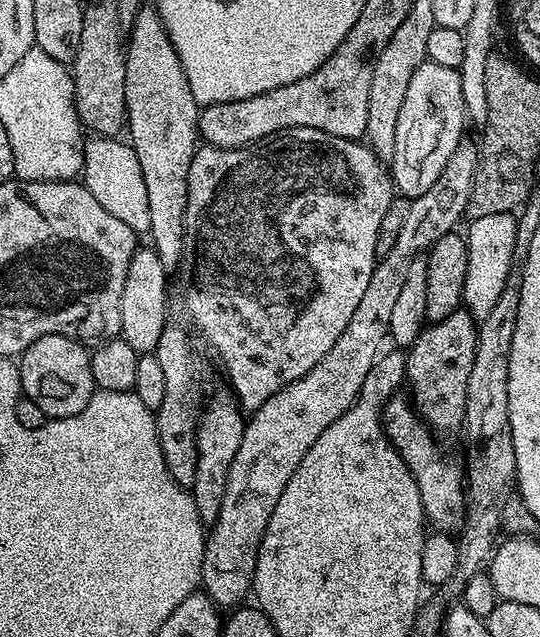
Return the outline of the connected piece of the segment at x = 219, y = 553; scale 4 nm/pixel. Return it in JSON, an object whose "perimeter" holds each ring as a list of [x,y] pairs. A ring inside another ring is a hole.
{"perimeter":[[[469,137],[457,145],[437,181],[421,196],[411,199],[405,225],[401,225],[393,249],[376,262],[373,277],[369,277],[369,286],[361,297],[361,305],[357,305],[353,317],[349,317],[349,325],[345,325],[333,349],[329,349],[329,353],[325,353],[305,377],[269,397],[244,424],[241,446],[226,477],[221,511],[203,545],[201,587],[216,607],[238,608],[246,600],[243,598],[252,594],[260,543],[279,496],[301,458],[313,449],[313,441],[317,441],[337,417],[355,405],[361,385],[365,385],[365,377],[369,377],[376,359],[384,350],[383,339],[385,343],[389,335],[393,304],[405,285],[405,273],[409,273],[411,262],[430,251],[441,237],[452,234],[458,228],[455,226],[459,218],[462,220],[466,216],[469,193],[479,168],[479,149],[480,144]]]}

